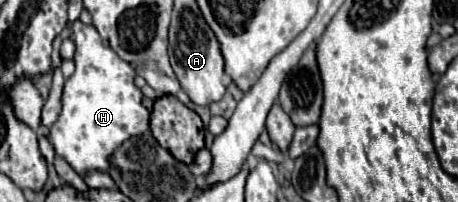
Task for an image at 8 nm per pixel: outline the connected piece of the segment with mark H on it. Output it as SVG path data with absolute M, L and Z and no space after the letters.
M77 20L73 24L75 36L75 72L65 80L63 110L49 130L49 142L55 154L69 162L69 166L85 178L89 172L107 172L111 156L129 138L141 136L149 130L149 110L143 106L143 94L135 86L135 70L121 60L111 48L103 46L101 36L93 26Z

